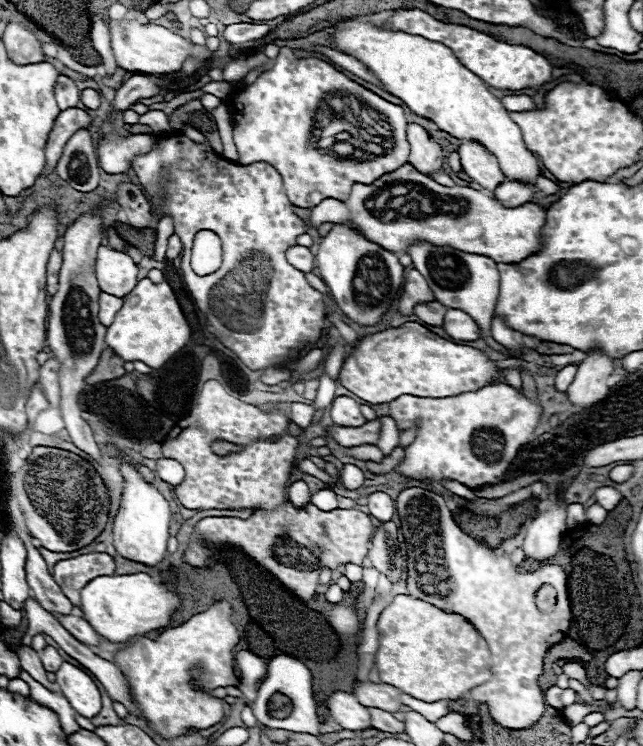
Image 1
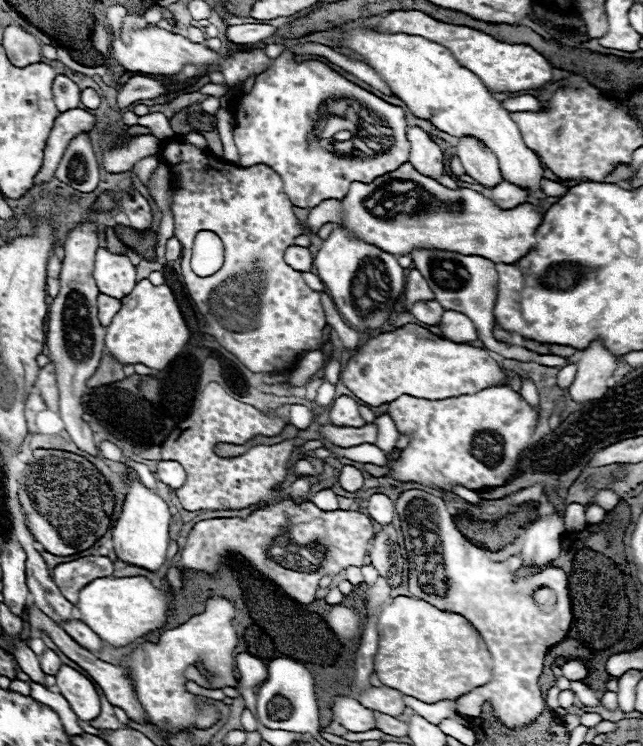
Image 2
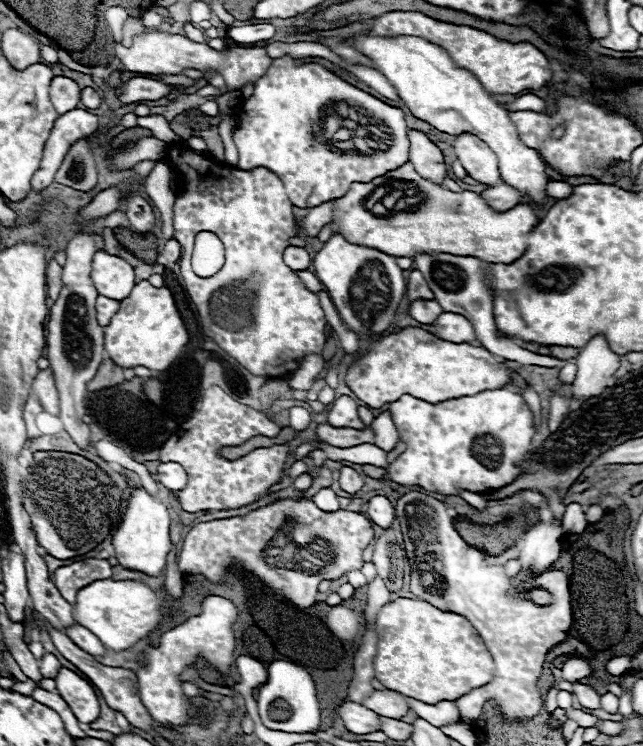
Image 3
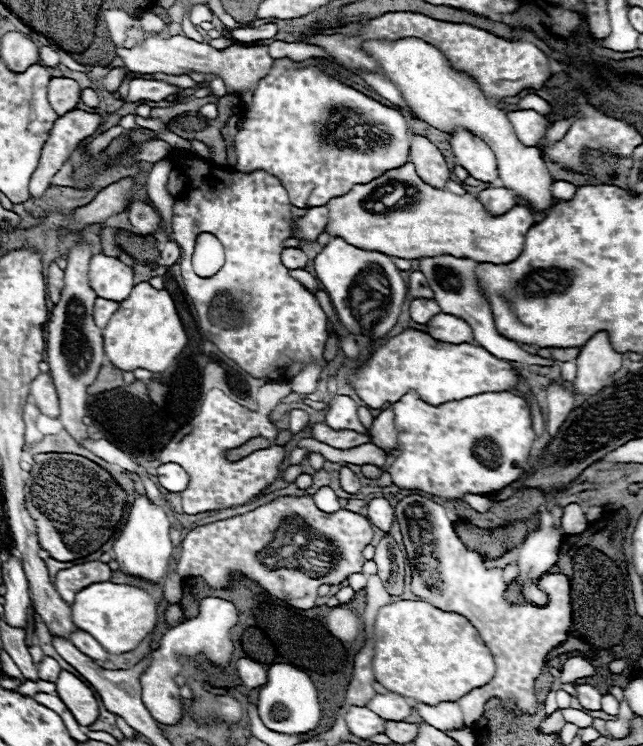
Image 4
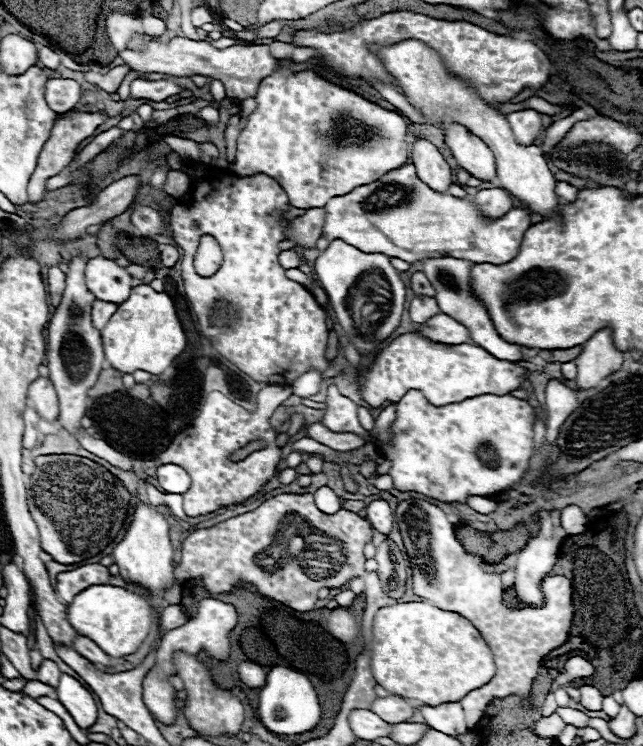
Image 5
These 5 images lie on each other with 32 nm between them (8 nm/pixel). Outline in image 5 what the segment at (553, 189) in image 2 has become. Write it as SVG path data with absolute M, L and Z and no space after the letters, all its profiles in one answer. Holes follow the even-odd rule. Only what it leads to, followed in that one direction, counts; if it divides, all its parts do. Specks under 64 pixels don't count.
M558 182L556 184L556 194L564 200L564 202L574 202L576 200L576 188L572 186L572 184L568 184L568 182Z

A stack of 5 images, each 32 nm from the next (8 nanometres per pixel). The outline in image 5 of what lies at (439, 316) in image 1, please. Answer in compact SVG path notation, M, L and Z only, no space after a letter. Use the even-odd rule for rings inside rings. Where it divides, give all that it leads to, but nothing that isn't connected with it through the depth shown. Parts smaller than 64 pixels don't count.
M416 296L416 298L410 302L410 310L408 310L408 312L410 312L412 322L424 324L430 316L438 314L440 308L438 308L438 304L436 304L434 298L428 298L428 296Z

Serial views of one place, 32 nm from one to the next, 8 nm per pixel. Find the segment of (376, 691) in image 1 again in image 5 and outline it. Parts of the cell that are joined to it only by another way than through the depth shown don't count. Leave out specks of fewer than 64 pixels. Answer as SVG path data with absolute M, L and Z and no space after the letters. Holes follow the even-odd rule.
M386 696L386 698L376 698L374 704L370 706L370 710L374 714L378 714L384 722L390 722L390 724L398 724L398 722L408 722L408 718L416 712L408 702L406 698L402 696Z

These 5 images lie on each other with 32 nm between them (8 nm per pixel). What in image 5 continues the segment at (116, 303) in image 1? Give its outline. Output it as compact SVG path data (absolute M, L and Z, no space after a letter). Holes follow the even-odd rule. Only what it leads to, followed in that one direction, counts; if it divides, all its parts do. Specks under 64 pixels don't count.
M96 300L92 304L92 324L94 324L94 328L102 330L108 324L110 316L116 310L118 310L118 304L110 304L110 302L104 302L104 300Z

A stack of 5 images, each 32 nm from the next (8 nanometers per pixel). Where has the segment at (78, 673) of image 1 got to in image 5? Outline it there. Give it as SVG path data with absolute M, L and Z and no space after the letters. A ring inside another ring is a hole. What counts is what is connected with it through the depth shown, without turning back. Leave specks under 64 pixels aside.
M62 674L56 692L58 700L64 704L64 708L70 712L70 716L80 728L90 728L96 722L98 718L96 700L82 682L78 682L68 674Z

